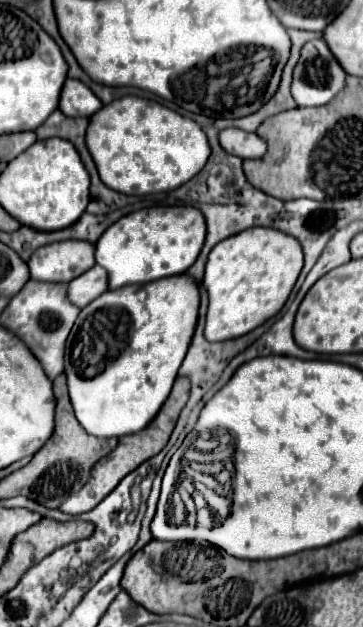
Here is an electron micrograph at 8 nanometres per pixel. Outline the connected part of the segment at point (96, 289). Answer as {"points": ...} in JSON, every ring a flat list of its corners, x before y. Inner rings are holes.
{"points":[[92,266,86,274,80,274,72,282,68,282,68,300,74,306,84,308,94,298,98,298,100,294,104,294,108,290,106,286,108,286,108,274,106,274,106,270,102,266]]}

